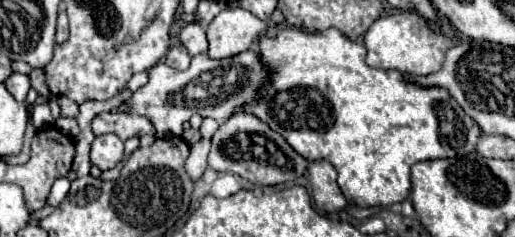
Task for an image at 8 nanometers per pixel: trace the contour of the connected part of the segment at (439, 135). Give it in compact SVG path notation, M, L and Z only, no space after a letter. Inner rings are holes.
M283 29L281 33L277 33L275 39L269 39L269 37L261 37L259 39L259 47L257 47L257 53L261 57L261 61L265 63L265 67L273 73L271 75L271 85L267 89L267 95L263 99L259 99L257 103L253 105L247 105L245 111L257 115L261 121L265 121L273 131L281 133L287 143L299 153L303 155L307 161L315 161L315 159L325 159L329 161L337 173L339 173L339 187L343 191L343 195L355 203L357 207L391 207L395 203L401 203L409 197L411 193L411 179L409 179L409 171L411 171L411 165L419 163L419 161L427 161L427 159L445 159L445 157L457 157L457 155L467 155L471 151L475 151L475 145L481 137L481 129L479 125L451 99L451 95L445 91L445 89L439 89L439 87L419 87L415 83L409 83L399 71L391 69L391 71L381 71L381 69L373 69L365 63L365 55L367 55L367 49L361 41L349 41L345 35L341 35L337 29L327 29L323 33L307 33L303 29Z

